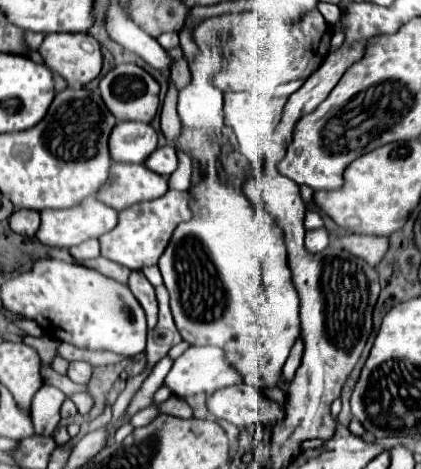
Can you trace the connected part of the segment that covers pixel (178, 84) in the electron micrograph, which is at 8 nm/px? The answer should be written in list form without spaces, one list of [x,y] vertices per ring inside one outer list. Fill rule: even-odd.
[[[171,49],[169,55],[173,57],[173,67],[171,67],[171,83],[175,85],[175,89],[181,89],[183,85],[187,85],[189,81],[189,65],[183,59],[183,51],[181,49]]]

